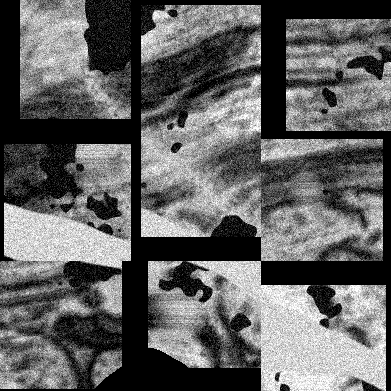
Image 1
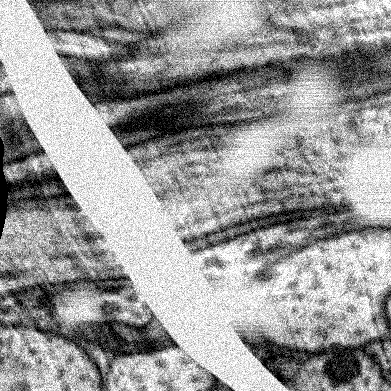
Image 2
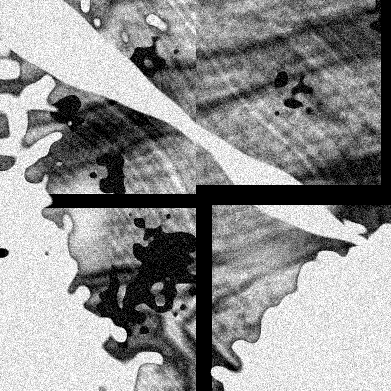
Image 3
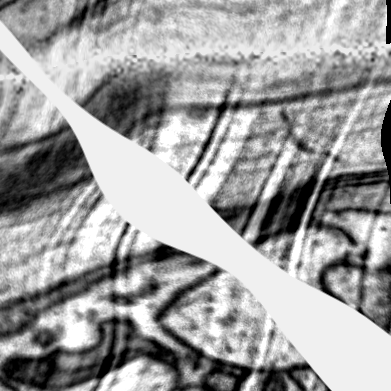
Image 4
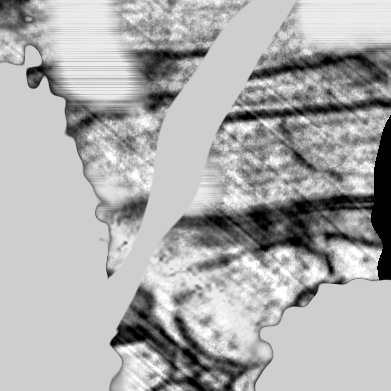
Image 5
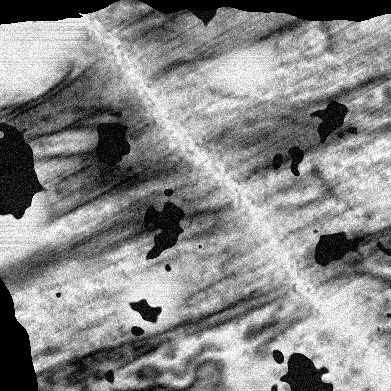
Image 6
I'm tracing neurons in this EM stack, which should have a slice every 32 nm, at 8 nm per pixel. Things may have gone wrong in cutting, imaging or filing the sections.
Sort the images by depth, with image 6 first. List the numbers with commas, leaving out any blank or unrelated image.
6, 2, 3, 4, 5, 1

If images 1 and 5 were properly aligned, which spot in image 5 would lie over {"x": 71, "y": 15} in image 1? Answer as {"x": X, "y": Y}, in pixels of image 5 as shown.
{"x": 3, "y": 25}

